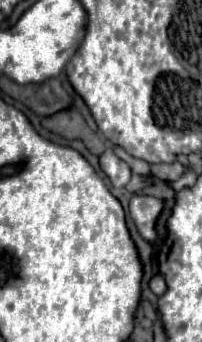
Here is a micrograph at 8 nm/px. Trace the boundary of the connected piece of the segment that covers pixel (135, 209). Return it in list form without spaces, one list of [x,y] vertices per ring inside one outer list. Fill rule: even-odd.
[[[134,196],[130,200],[130,218],[136,224],[138,234],[148,242],[154,242],[156,238],[154,224],[160,212],[162,212],[162,200],[154,196]]]

